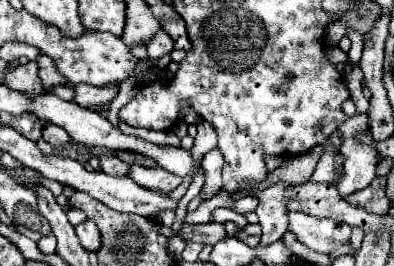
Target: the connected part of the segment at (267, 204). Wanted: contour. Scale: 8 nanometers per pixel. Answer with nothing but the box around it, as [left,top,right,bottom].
[252,182,292,246]

